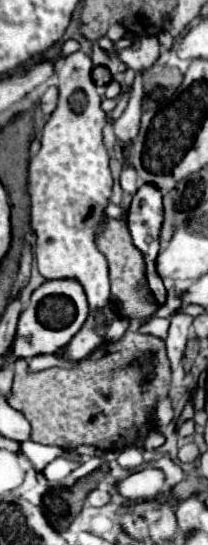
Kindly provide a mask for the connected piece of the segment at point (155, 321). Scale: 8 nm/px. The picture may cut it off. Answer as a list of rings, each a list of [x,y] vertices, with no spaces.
[[[152,316],[152,318],[148,318],[146,322],[140,324],[138,332],[146,332],[150,336],[156,336],[156,338],[164,340],[166,334],[168,334],[168,318],[156,318],[156,316]]]

